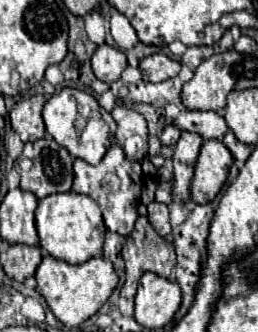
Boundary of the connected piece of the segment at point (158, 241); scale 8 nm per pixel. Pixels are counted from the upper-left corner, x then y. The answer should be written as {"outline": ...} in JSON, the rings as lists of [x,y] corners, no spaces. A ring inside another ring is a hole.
{"outline":[[[139,216],[137,222],[135,222],[135,228],[133,232],[127,236],[127,244],[123,246],[123,260],[125,260],[125,270],[127,270],[127,280],[121,288],[121,296],[123,298],[133,298],[135,292],[137,292],[137,286],[139,286],[139,278],[143,272],[155,272],[163,278],[171,278],[171,270],[175,266],[175,248],[171,242],[163,240],[155,230],[153,226],[149,224],[149,220],[145,216]]]}

